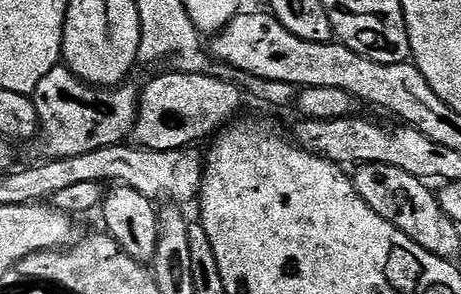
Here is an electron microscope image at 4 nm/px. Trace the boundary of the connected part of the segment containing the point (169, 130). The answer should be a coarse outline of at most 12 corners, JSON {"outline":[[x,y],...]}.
{"outline":[[161,74],[140,91],[131,138],[184,150],[238,117],[242,87]]}

